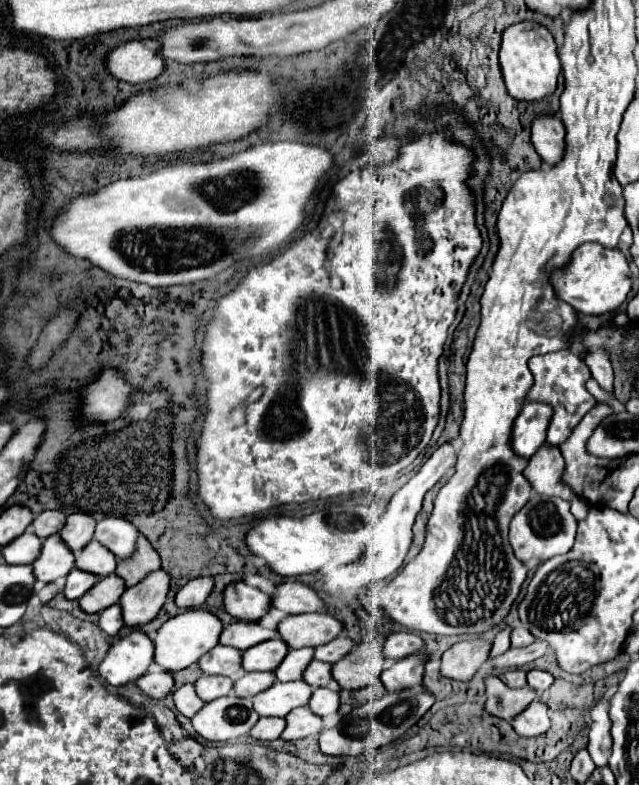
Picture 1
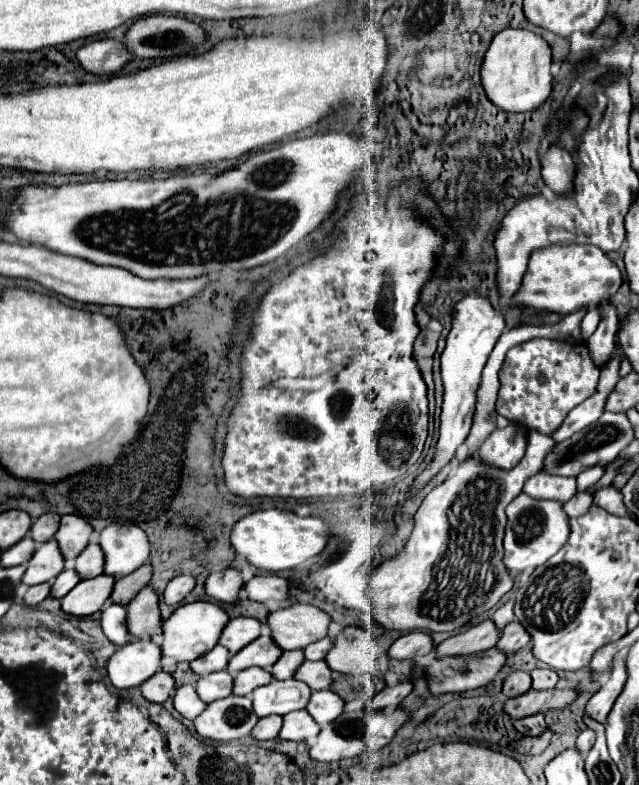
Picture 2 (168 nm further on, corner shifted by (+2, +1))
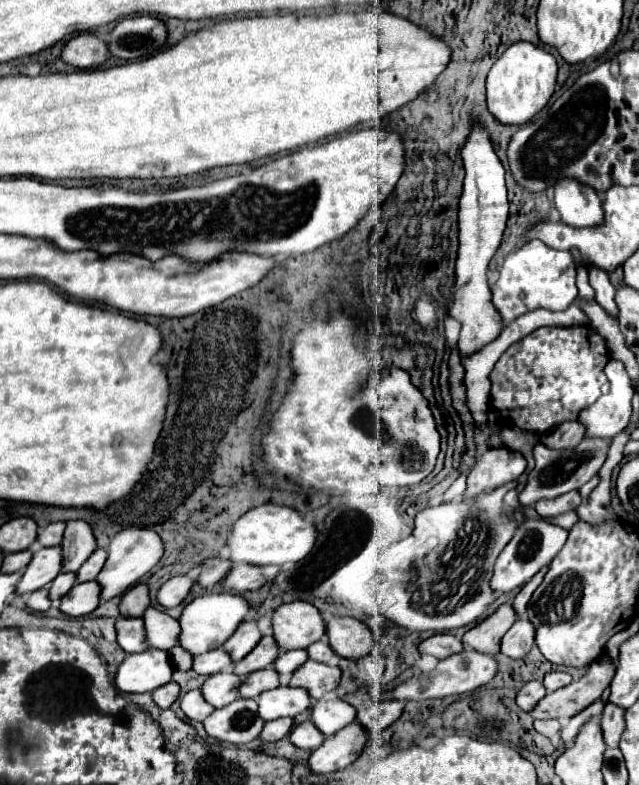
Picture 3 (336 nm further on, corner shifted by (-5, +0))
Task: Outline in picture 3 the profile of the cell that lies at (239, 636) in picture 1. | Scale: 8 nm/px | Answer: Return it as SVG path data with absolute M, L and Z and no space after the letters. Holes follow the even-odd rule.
M243 621L243 623L237 627L237 631L225 641L223 649L231 655L233 661L239 661L239 659L243 659L247 653L253 651L253 647L259 643L261 637L263 637L263 635L261 635L261 631L259 631L259 627L257 627L255 621Z

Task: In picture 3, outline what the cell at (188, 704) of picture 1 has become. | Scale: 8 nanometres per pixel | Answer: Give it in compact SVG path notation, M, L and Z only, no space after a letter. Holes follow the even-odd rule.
M193 689L193 691L189 691L189 693L183 695L183 699L181 699L181 709L183 709L183 713L185 713L189 719L193 719L193 721L203 721L207 715L211 715L211 711L213 711L215 707L209 705L209 703L203 699L201 691Z

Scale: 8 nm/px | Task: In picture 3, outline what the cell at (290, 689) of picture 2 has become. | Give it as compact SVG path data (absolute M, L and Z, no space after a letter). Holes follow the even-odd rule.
M275 687L257 697L259 717L273 721L281 717L295 717L311 707L311 697L303 687Z

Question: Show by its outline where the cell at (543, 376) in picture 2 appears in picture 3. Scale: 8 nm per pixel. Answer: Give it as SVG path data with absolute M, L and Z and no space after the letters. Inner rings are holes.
M541 327L513 343L497 361L489 375L493 385L491 405L499 411L503 421L517 425L519 429L535 433L551 431L563 421L577 419L587 405L593 405L601 397L601 385L607 383L603 367L609 357L611 355L605 347L605 339L593 327Z

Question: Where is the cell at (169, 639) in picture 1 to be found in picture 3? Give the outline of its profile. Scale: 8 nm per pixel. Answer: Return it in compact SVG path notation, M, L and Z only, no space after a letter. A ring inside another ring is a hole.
M207 593L203 597L193 599L181 613L179 625L181 625L181 635L179 635L179 645L189 651L193 657L213 651L221 647L237 629L237 625L245 619L249 613L249 605L241 595L231 595L231 593Z

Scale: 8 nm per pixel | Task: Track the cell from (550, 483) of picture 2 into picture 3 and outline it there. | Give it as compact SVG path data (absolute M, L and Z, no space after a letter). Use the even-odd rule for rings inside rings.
M571 491L571 493L565 493L565 495L559 495L551 501L537 501L535 505L535 511L541 515L541 517L555 517L559 513L565 513L569 509L575 509L581 505L581 495L579 491Z

